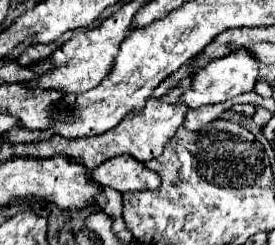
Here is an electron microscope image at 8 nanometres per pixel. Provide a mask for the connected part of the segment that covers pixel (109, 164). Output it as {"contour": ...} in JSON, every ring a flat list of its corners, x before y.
{"contour":[[120,155,104,161,92,171,92,179,102,187,112,187,120,193,146,191,156,189,160,185,158,173,146,169,130,155]]}

